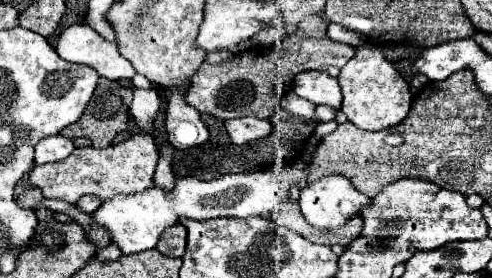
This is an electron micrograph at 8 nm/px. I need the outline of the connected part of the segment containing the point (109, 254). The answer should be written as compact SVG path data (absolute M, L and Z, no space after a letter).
M111 243L111 245L97 251L99 261L117 261L119 257L121 257L121 251L119 251L119 247L115 243Z

